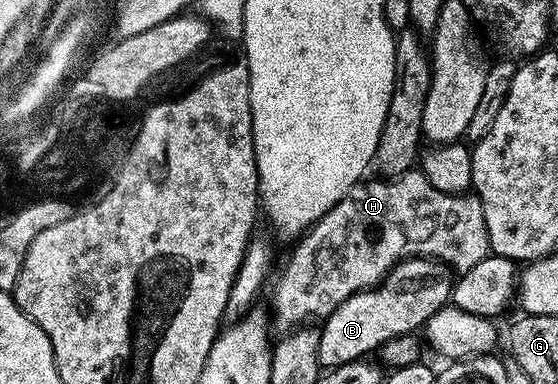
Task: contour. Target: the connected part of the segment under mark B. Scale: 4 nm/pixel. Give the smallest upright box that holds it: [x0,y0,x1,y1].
[319,258,453,368]

